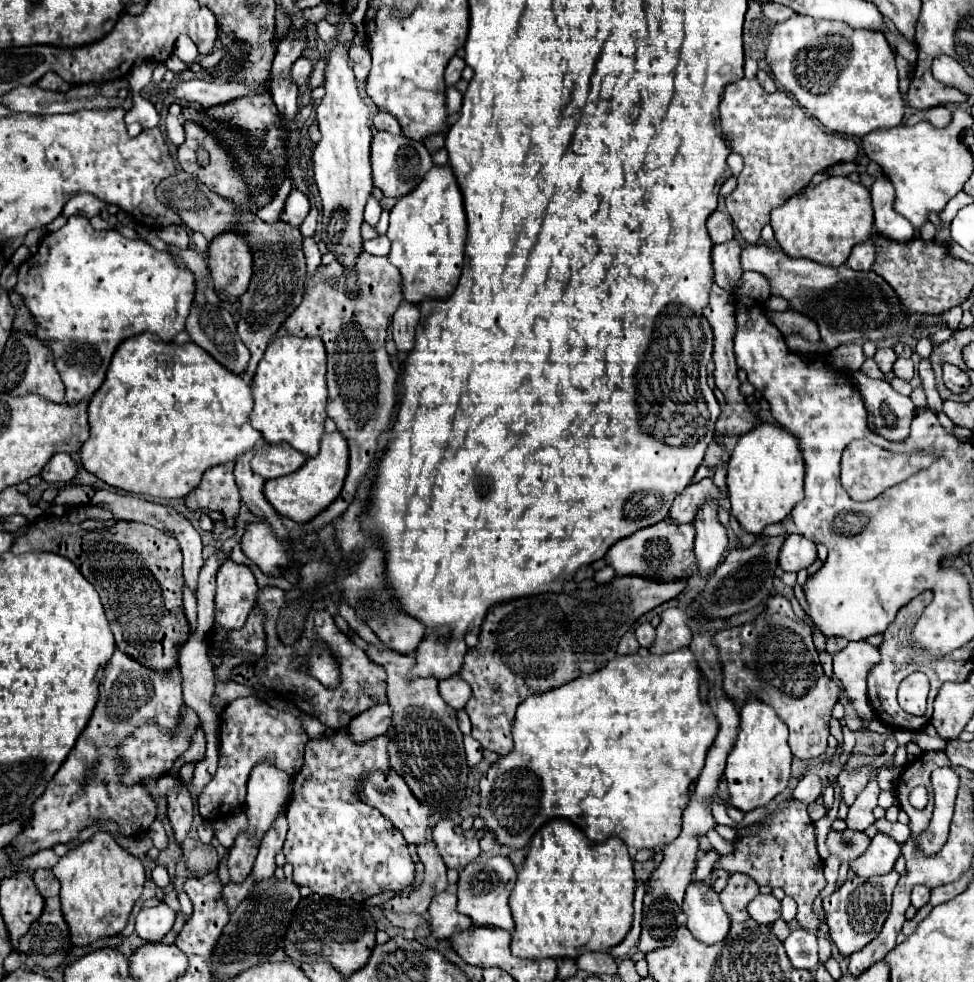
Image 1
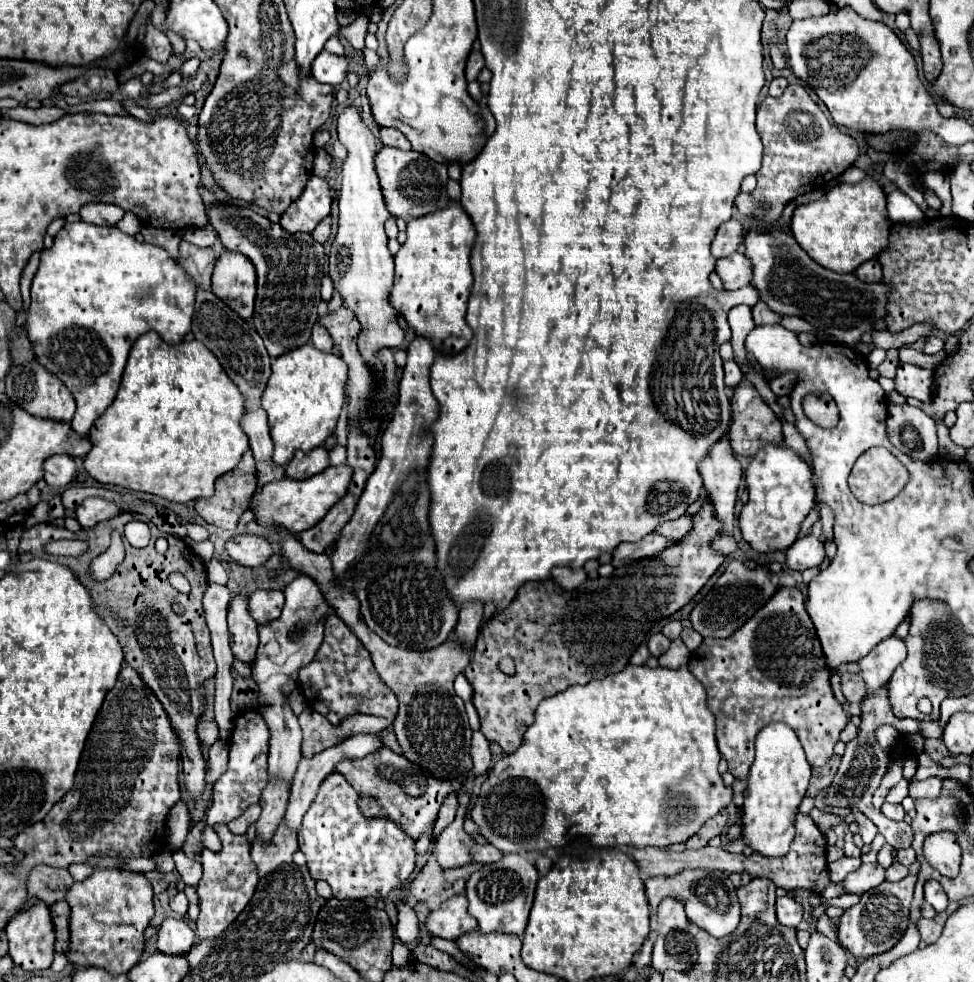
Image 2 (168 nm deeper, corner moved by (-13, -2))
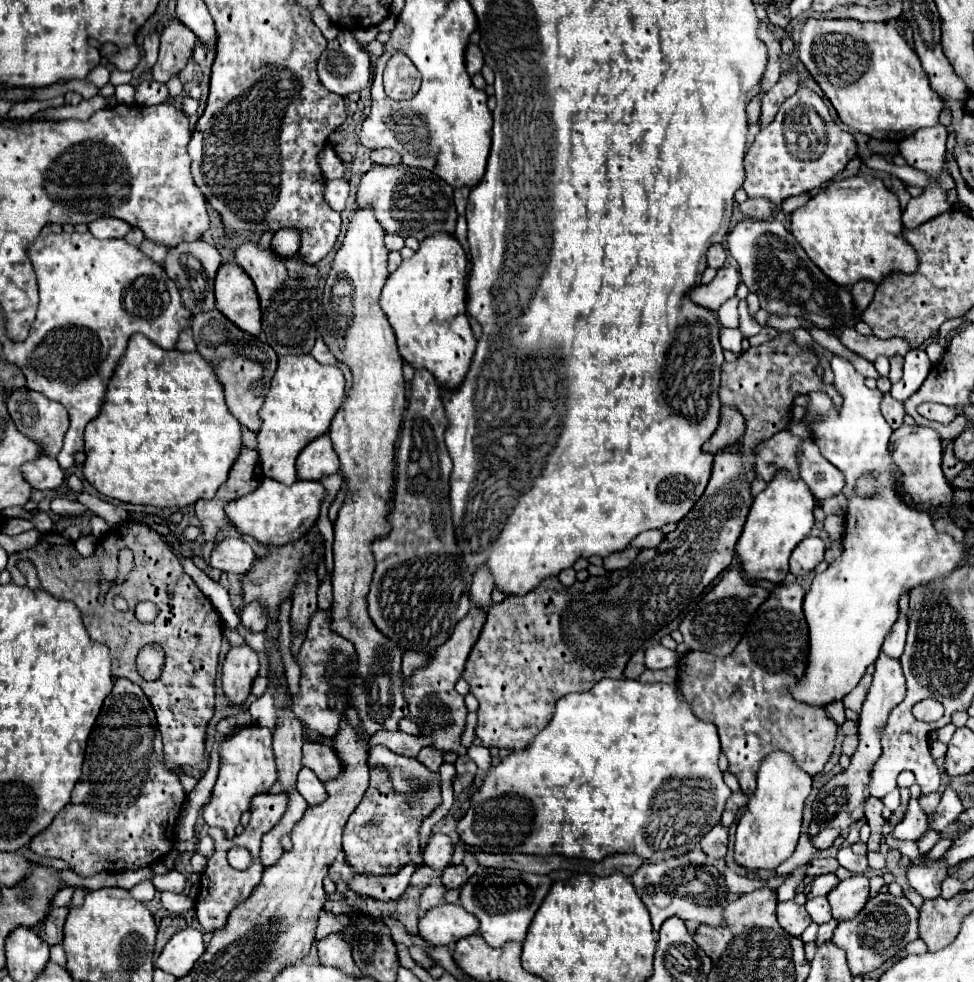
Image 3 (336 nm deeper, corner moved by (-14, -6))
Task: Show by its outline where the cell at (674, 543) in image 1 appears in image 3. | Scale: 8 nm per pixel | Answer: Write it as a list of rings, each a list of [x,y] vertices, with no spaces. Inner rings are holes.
[[[628,546],[628,548],[624,548],[624,550],[618,550],[618,552],[612,552],[610,556],[604,558],[604,568],[606,568],[606,570],[626,568],[626,566],[636,558],[638,552],[640,552],[640,550],[636,550],[636,548],[632,548],[632,546]]]

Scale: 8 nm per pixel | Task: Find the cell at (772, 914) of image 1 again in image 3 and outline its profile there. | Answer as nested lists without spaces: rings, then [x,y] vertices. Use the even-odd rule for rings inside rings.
[[[788,900],[788,902],[778,902],[778,910],[776,910],[776,918],[780,922],[780,926],[792,934],[792,936],[800,936],[808,924],[812,922],[810,914],[806,912],[804,906],[796,904],[794,900]]]

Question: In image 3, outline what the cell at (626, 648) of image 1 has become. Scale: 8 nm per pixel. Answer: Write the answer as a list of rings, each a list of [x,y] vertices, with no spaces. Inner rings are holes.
[[[644,650],[640,652],[634,652],[632,658],[628,660],[626,664],[626,672],[624,672],[624,678],[630,678],[630,680],[636,680],[642,672],[644,672]]]

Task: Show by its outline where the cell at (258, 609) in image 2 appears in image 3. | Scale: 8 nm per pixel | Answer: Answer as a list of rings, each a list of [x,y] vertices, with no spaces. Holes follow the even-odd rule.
[[[256,604],[244,606],[244,610],[240,612],[240,624],[248,630],[248,632],[264,632],[268,618],[264,614],[264,610]]]

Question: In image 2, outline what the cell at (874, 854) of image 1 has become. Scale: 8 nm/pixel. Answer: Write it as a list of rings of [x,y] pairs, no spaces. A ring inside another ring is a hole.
[[[873,862],[873,864],[861,864],[859,870],[851,872],[843,880],[843,886],[845,886],[845,892],[863,894],[863,892],[875,888],[883,880],[885,880],[885,868],[879,862]]]

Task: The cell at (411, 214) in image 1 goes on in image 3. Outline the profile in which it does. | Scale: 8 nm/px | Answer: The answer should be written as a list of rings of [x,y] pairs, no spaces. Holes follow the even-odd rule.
[[[436,234],[420,242],[418,252],[410,260],[404,260],[394,274],[390,274],[380,296],[382,312],[392,324],[398,342],[398,352],[402,354],[402,358],[414,370],[432,372],[432,376],[440,386],[444,384],[444,388],[452,388],[452,390],[456,390],[464,382],[464,376],[470,368],[476,350],[476,338],[466,318],[466,288],[464,288],[466,268],[468,268],[468,260],[458,240],[448,234]]]

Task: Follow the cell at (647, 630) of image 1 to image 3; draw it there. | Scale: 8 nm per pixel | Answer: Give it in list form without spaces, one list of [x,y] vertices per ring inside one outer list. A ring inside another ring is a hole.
[[[654,644],[646,650],[646,668],[648,670],[662,670],[662,668],[670,668],[670,666],[676,666],[680,660],[680,656],[676,654],[676,650],[668,650],[660,644]]]

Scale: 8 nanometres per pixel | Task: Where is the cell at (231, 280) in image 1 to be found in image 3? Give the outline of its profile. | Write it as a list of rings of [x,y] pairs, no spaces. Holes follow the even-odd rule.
[[[222,264],[216,276],[216,308],[228,318],[232,320],[238,328],[242,328],[244,332],[258,336],[262,332],[262,324],[260,324],[260,304],[258,304],[258,296],[256,296],[256,288],[252,284],[252,280],[248,280],[246,272],[238,266],[238,264]]]

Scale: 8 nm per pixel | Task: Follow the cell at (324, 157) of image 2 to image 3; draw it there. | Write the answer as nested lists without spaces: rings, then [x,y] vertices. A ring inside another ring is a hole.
[[[330,144],[320,152],[318,162],[320,162],[322,174],[324,174],[326,180],[330,180],[330,178],[342,178],[346,174],[344,162],[336,156],[336,152],[334,152],[334,148]]]

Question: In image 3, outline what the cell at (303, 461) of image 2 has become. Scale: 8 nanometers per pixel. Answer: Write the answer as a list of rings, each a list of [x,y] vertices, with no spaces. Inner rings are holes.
[[[326,434],[312,440],[296,460],[300,480],[320,480],[322,476],[336,474],[340,470],[338,456],[332,448],[332,440]]]

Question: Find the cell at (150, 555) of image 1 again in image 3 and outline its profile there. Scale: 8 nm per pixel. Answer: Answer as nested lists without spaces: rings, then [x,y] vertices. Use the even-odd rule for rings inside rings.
[[[122,522],[96,542],[94,556],[82,558],[76,552],[74,542],[56,532],[46,532],[38,546],[24,550],[22,560],[30,560],[36,566],[38,580],[46,592],[50,592],[54,598],[70,600],[76,604],[88,636],[94,642],[108,646],[112,656],[112,676],[128,678],[142,686],[156,712],[164,742],[164,766],[172,772],[182,766],[200,766],[204,760],[206,726],[214,714],[214,678],[222,642],[222,620],[212,602],[184,572],[182,564],[160,538],[160,534],[134,522]],[[120,548],[132,550],[134,568],[122,584],[112,584],[104,604],[100,604],[96,576],[104,574],[110,582],[116,580]],[[168,590],[174,590],[174,596],[170,596]],[[114,596],[124,596],[130,604],[130,610],[118,612],[112,606]],[[146,600],[154,602],[160,610],[150,624],[138,622],[134,616],[136,604]],[[152,642],[164,648],[166,664],[160,680],[146,682],[136,670],[136,654],[140,648]]]

